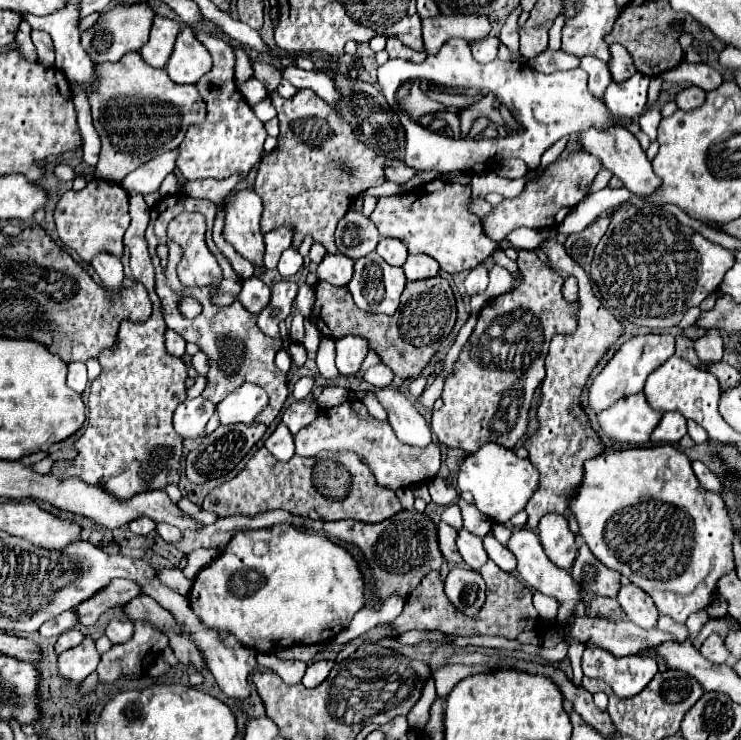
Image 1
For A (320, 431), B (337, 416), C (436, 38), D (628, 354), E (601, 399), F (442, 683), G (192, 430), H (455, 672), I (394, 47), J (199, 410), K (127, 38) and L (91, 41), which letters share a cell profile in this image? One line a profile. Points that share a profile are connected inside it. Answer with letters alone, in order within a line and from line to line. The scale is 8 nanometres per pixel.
A B
C
D E
F H
G J
I
K L

